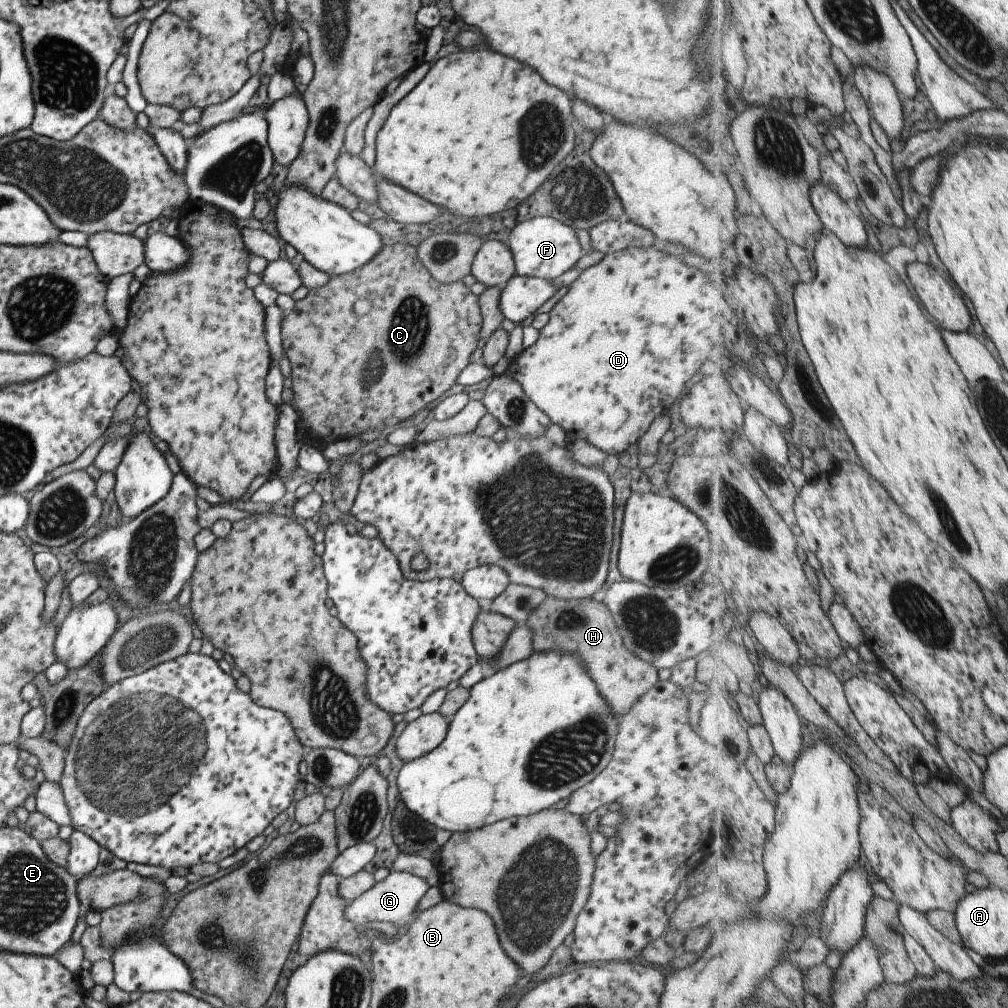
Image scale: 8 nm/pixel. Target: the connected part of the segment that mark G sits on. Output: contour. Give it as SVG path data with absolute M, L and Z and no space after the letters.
M389 871L383 880L376 882L357 898L346 902L345 908L343 908L343 918L346 918L352 925L365 926L369 922L391 922L396 925L397 922L405 920L411 914L429 887L423 877L409 872Z

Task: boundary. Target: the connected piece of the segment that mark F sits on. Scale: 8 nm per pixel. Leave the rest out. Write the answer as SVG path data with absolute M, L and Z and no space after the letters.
M535 217L518 222L509 232L505 243L513 257L514 274L541 280L553 280L571 270L584 255L575 231L551 217Z

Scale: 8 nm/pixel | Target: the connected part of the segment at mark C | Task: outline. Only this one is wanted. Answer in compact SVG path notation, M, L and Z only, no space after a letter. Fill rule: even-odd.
M408 244L381 245L377 254L365 262L361 268L353 270L341 276L330 276L325 286L313 288L307 291L307 294L301 300L293 304L293 308L284 315L280 324L281 346L286 360L290 366L290 382L293 394L291 408L299 418L299 424L302 428L302 441L315 446L331 444L342 438L353 438L359 436L368 430L379 431L387 426L396 426L407 422L419 411L426 408L427 404L437 400L445 391L449 390L456 383L457 376L461 370L469 364L469 354L475 350L477 340L479 340L479 330L481 326L481 314L479 314L479 304L477 297L467 288L463 281L455 281L447 284L435 282L429 272L417 258L416 247ZM365 299L370 303L370 309L365 314L357 314L353 310L354 302Z

